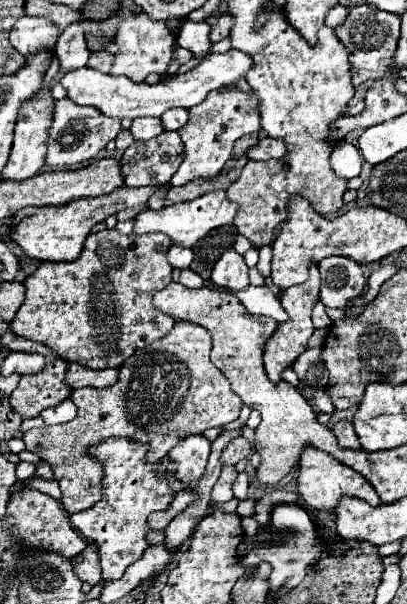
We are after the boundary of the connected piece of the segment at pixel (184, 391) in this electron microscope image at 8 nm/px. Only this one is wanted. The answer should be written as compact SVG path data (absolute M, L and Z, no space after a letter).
M177 321L169 335L151 343L129 357L119 379L107 389L75 389L70 399L77 406L77 417L61 425L45 425L23 433L27 451L47 461L63 491L65 511L77 513L93 507L101 495L101 463L87 453L91 445L109 437L127 437L147 445L147 463L155 463L169 453L179 439L203 433L211 427L223 427L239 417L243 401L231 391L227 377L209 361L211 335L207 329Z

